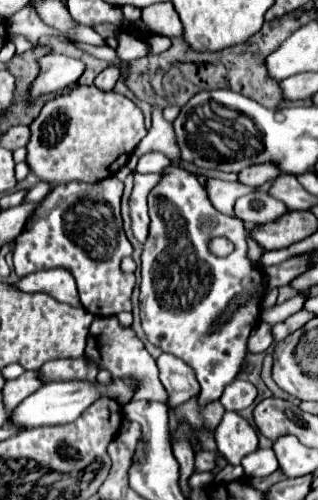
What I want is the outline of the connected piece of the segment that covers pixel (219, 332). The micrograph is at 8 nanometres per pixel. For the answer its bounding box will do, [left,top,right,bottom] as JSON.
[139,166,265,406]

